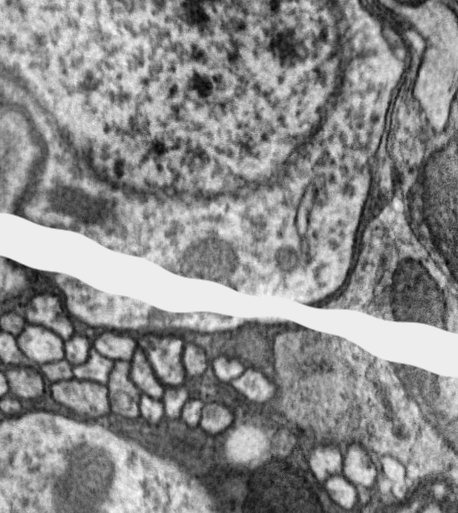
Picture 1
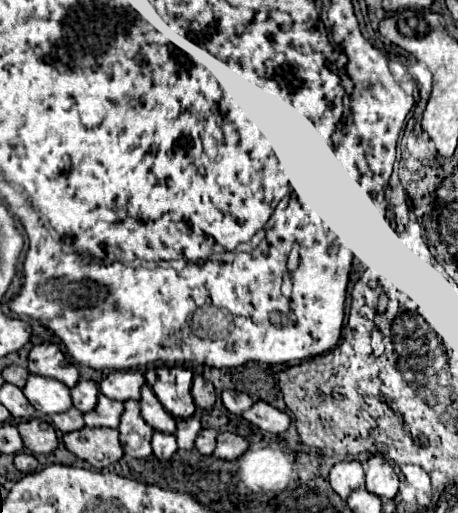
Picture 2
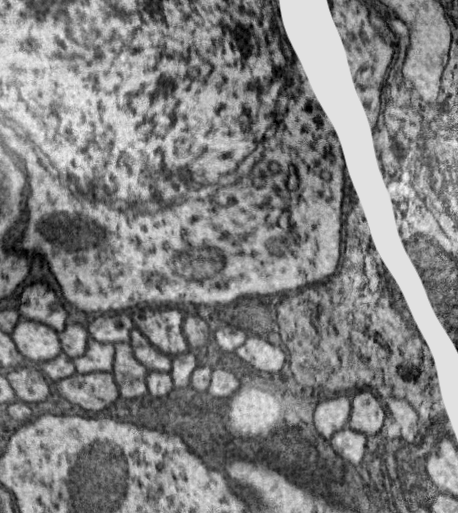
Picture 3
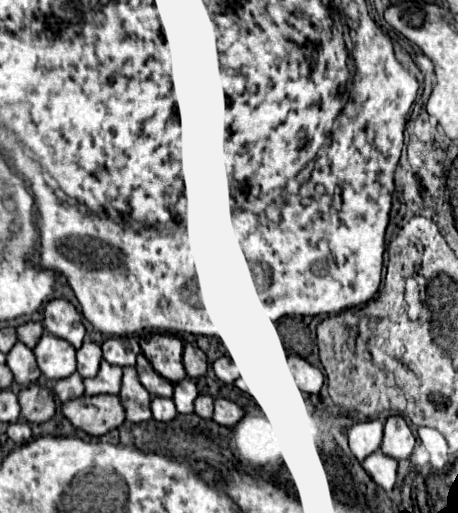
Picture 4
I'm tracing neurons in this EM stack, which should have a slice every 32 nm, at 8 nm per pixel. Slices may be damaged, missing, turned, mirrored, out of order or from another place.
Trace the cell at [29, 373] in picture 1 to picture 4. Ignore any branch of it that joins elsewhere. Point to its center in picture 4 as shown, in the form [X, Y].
[38, 406]

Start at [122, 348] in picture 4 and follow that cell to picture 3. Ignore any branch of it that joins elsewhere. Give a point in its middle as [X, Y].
[107, 329]

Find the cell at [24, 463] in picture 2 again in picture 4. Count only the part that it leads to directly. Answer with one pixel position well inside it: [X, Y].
[19, 433]

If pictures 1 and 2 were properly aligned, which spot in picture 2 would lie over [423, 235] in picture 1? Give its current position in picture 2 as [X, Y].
[442, 256]

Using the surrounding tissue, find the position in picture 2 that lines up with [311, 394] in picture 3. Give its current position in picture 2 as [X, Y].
[323, 454]

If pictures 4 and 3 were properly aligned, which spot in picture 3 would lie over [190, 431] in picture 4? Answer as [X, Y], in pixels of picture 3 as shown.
[184, 406]

